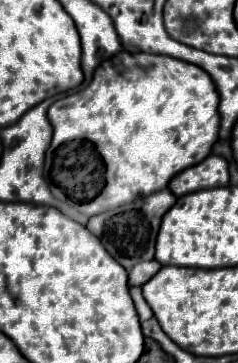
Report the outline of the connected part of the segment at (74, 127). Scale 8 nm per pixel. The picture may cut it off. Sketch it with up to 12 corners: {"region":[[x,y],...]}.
{"region":[[117,53],[49,107],[45,175],[93,217],[219,137],[201,67]]}

